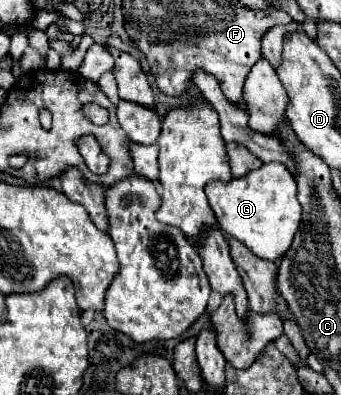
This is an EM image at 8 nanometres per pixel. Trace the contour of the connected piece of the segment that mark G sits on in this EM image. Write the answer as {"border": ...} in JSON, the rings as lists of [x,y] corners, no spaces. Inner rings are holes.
{"border":[[[265,163],[245,177],[235,177],[231,181],[211,181],[205,187],[205,193],[221,229],[241,241],[257,257],[277,261],[289,249],[301,223],[301,205],[295,195],[295,179],[285,165]]]}

